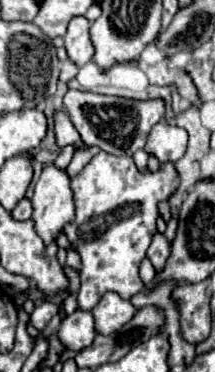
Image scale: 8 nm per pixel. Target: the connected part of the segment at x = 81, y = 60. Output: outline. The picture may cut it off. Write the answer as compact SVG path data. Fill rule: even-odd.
M75 16L69 22L67 34L65 34L67 54L77 66L83 66L95 54L95 48L91 44L91 36L89 36L89 26L91 26L91 22L85 16Z

